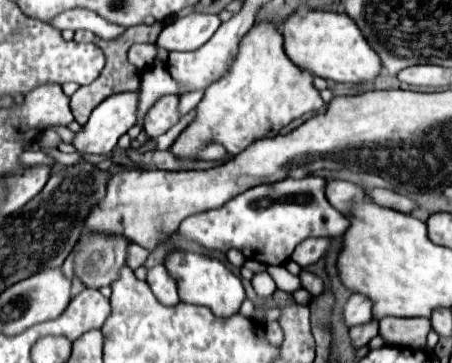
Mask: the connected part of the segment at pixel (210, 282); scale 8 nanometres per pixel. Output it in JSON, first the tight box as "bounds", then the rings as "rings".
{"bounds":[165,251,245,317],"rings":[[[171,251],[165,257],[165,267],[169,275],[177,281],[179,297],[183,303],[193,305],[205,305],[219,317],[231,317],[239,313],[239,307],[245,299],[245,289],[239,276],[231,273],[225,263],[221,263],[217,257],[193,253],[193,251]]]}

